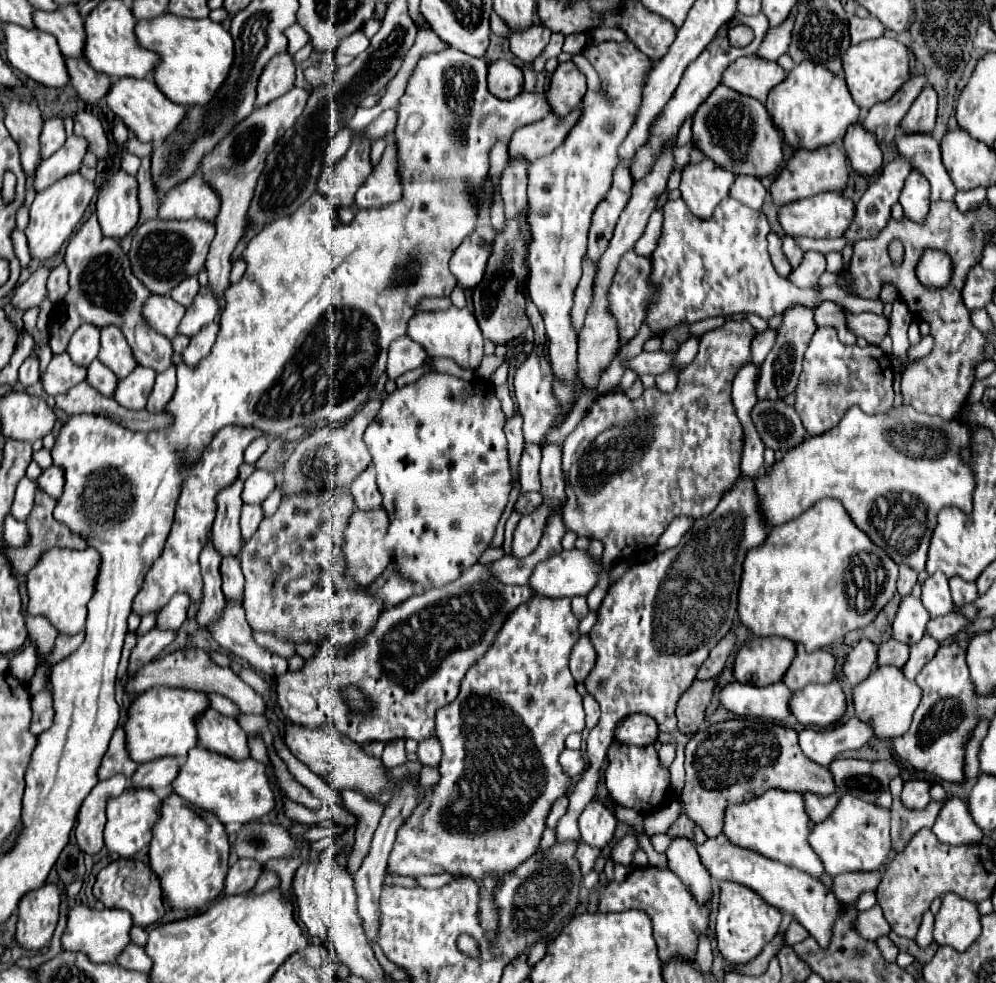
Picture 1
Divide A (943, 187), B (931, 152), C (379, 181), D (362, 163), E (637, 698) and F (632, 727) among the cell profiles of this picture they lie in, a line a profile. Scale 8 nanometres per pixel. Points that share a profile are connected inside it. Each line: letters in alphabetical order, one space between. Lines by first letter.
A B
C
D
E
F

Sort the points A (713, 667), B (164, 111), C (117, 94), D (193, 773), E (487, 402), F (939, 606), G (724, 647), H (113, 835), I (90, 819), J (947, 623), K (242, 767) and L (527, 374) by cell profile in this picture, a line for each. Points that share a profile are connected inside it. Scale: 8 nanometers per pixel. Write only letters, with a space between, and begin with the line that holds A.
A G
B C
D K
E
F
H
I
J
L

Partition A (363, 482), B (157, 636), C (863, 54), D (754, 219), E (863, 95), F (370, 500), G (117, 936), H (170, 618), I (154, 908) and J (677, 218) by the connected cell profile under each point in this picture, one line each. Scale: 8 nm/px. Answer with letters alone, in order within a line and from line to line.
A F
B
C E
D J
G
H
I

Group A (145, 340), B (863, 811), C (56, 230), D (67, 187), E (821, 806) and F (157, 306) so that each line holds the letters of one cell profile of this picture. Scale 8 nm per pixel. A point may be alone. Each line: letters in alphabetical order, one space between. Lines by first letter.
A
B
C D
E
F

